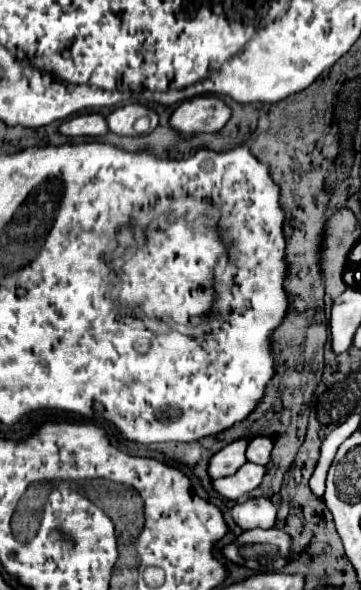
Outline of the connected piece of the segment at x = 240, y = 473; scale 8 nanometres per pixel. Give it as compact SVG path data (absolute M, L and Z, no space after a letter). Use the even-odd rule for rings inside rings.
M245 462L235 474L227 476L227 478L217 478L213 480L213 488L225 496L225 498L231 498L231 500L237 500L239 496L243 494L249 494L251 490L255 490L261 480L263 480L263 474L265 474L265 468L259 466L259 464L251 464L251 462Z

